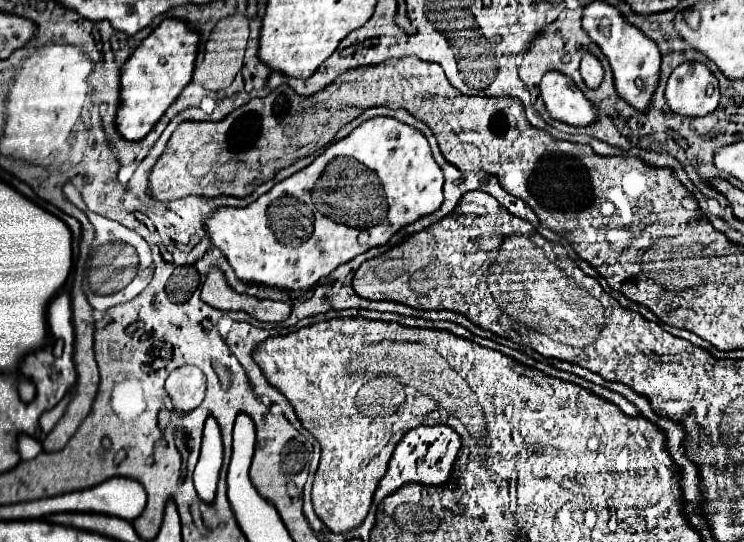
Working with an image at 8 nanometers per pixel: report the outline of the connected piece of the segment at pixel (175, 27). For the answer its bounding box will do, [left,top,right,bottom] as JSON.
[116,19,198,141]

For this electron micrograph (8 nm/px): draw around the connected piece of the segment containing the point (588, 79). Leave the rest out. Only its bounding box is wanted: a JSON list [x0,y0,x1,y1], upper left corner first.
[580,53,604,89]

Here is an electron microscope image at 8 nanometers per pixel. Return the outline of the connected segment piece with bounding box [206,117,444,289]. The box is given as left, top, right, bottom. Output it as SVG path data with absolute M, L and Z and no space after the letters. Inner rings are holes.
M374 117L344 139L328 145L308 167L276 183L248 207L222 207L214 211L206 219L206 231L212 243L228 257L238 279L278 289L308 289L338 265L352 261L372 247L384 245L402 227L438 211L444 201L442 185L442 169L434 161L426 137L396 119Z

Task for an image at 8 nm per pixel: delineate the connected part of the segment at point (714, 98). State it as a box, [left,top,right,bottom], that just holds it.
[666,63,718,117]

